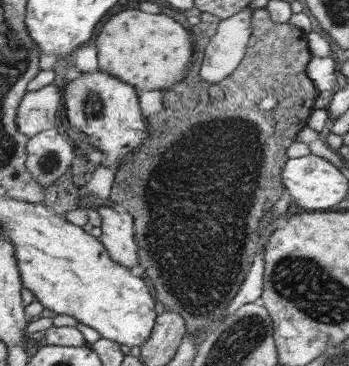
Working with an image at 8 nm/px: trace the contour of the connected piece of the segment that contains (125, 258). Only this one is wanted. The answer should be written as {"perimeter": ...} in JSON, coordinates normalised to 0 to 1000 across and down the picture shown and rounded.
{"perimeter":[[[312,563],[281,566],[292,593],[287,658],[309,678],[327,713],[381,740],[398,721],[398,672],[387,661],[387,601],[375,585],[335,579]]]}

